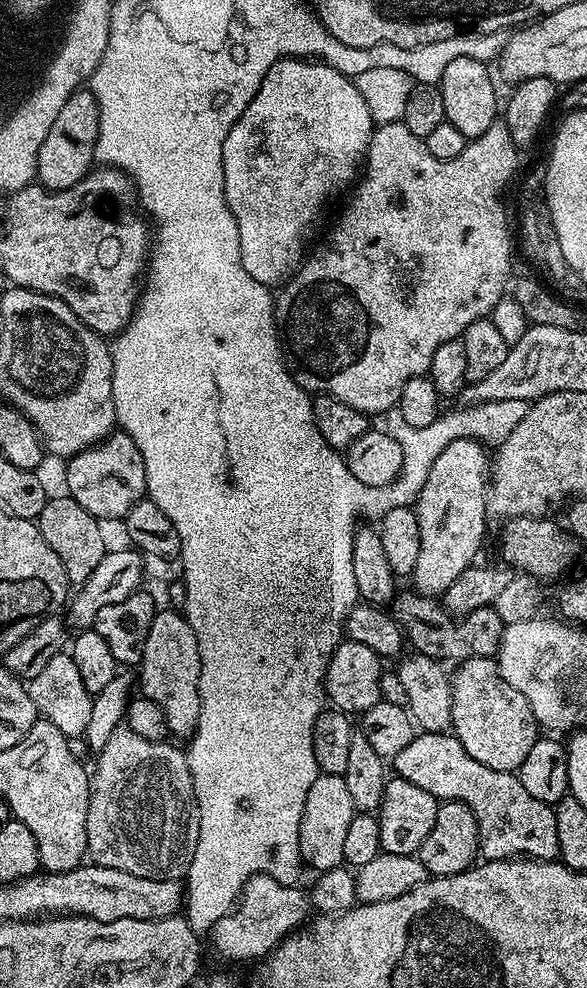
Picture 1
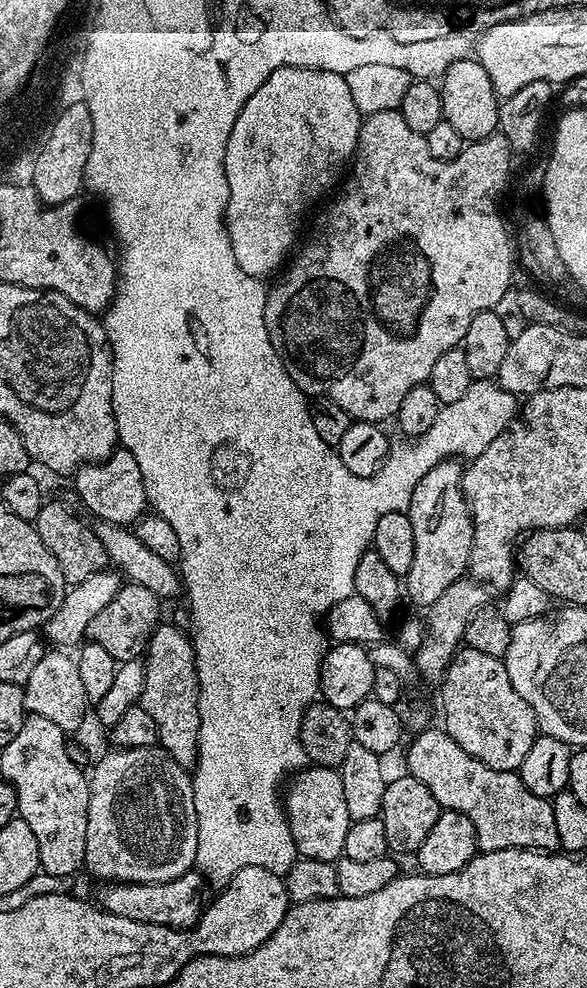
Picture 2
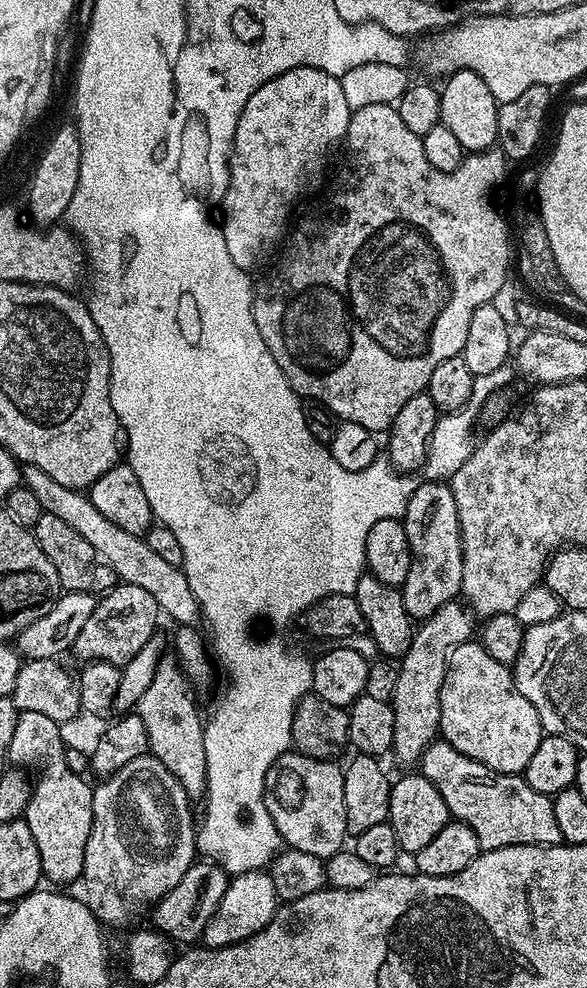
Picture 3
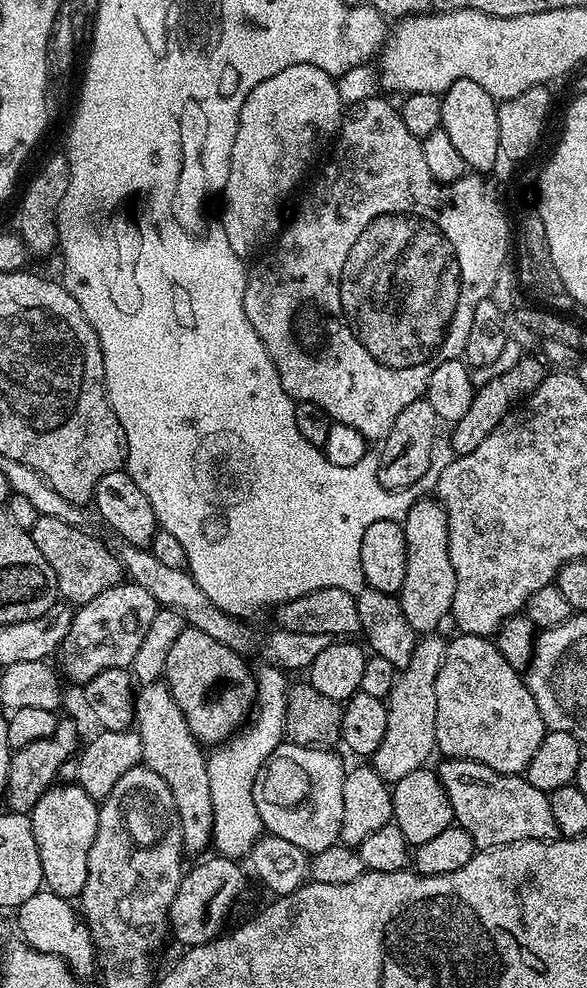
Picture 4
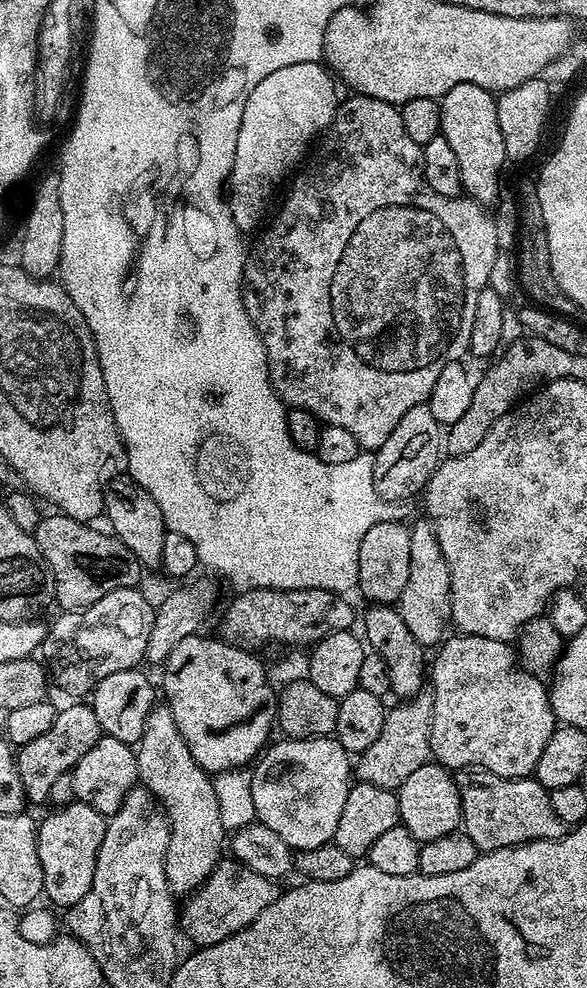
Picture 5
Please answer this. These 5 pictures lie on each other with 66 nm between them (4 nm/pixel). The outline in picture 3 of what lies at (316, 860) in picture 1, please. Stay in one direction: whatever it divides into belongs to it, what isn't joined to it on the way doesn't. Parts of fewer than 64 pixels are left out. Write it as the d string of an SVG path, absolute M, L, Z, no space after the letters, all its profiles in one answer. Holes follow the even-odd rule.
M289 750L275 760L264 779L264 801L266 810L270 810L270 818L274 818L274 826L278 826L281 841L289 848L306 850L306 854L314 854L327 858L345 847L344 836L349 835L346 822L346 794L344 793L343 767L332 760L319 760L313 756L303 756L298 751Z

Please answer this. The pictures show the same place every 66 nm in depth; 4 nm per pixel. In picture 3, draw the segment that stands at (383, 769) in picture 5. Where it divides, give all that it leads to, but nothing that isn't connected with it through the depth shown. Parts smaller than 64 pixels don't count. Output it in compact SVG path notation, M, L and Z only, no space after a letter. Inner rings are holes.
M449 602L438 606L413 631L406 654L399 657L398 686L391 698L394 710L394 740L392 752L404 764L415 765L423 757L440 730L440 691L446 678L446 666L454 649L473 639L474 616L463 603Z

